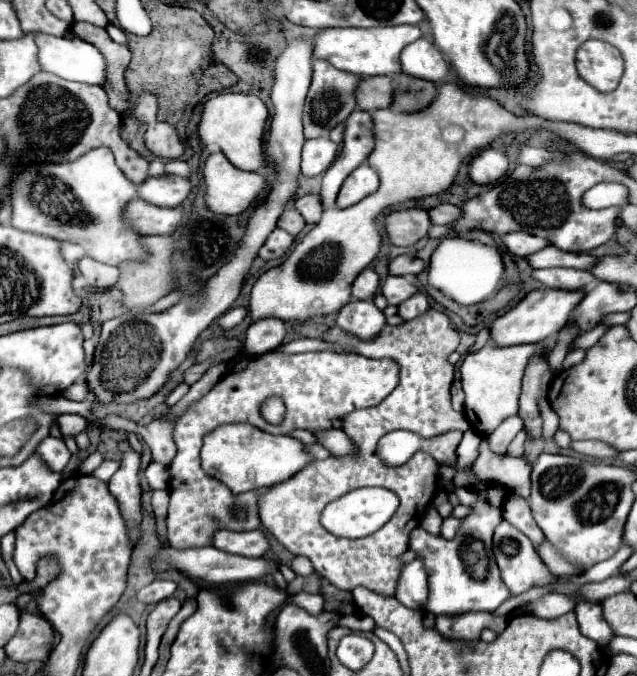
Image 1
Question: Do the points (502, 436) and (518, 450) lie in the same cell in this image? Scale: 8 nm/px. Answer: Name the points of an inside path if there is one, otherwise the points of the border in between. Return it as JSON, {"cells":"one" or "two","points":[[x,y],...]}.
{"cells":"two","points":[[507,455],[507,449],[510,443],[516,437],[516,435],[521,430],[524,429]]}

